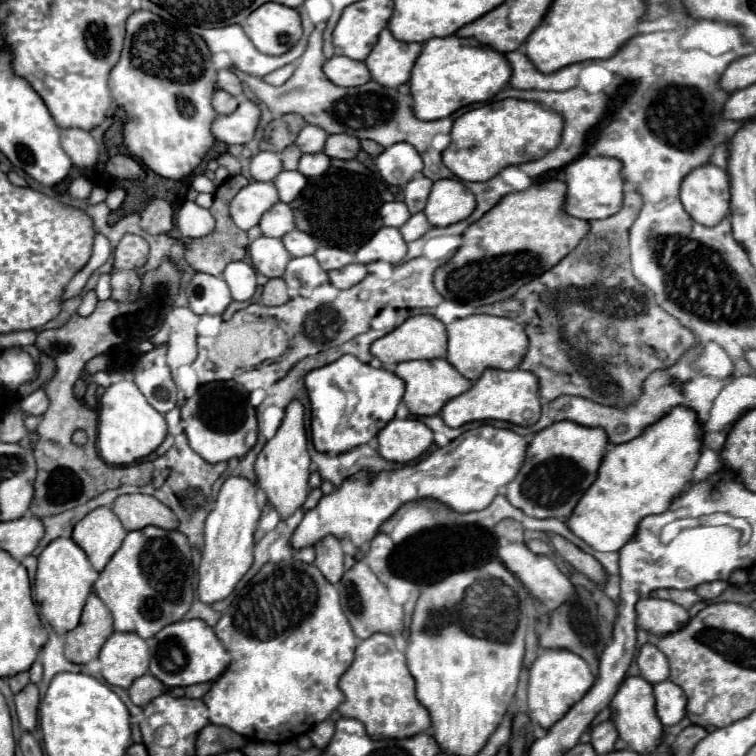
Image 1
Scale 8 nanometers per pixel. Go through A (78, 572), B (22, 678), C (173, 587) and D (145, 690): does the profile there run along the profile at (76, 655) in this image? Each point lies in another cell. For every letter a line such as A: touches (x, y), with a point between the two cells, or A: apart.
A: touches (81, 613)
B: apart
C: touches (106, 607)
D: apart

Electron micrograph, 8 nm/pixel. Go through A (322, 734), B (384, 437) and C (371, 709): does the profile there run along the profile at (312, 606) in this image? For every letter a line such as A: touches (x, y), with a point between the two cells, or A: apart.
A: touches (318, 723)
B: apart
C: touches (340, 688)

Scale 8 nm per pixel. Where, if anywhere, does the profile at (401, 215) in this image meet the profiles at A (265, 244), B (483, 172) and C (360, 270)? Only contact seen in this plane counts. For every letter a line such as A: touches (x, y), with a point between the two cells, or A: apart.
A: apart
B: apart
C: apart

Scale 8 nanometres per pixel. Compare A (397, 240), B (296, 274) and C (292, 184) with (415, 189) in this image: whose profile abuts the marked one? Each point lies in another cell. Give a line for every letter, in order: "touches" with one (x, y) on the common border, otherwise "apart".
A: apart
B: apart
C: apart

